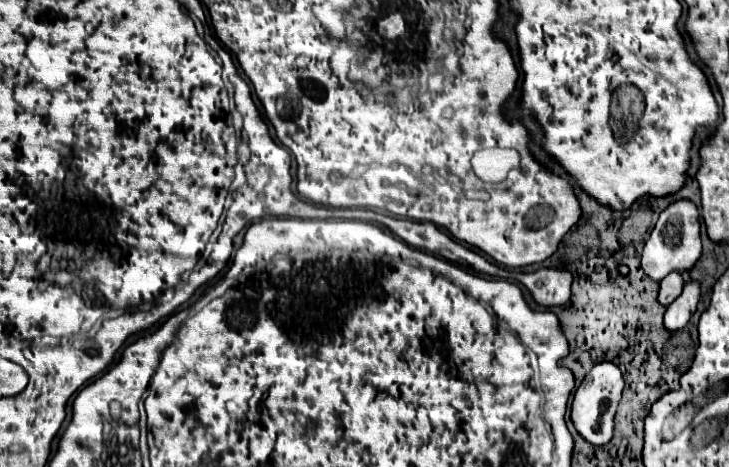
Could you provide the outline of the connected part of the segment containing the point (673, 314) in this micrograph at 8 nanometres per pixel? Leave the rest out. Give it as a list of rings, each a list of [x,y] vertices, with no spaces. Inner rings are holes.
[[[689,280],[683,286],[683,292],[667,306],[665,328],[671,330],[671,332],[681,330],[689,322],[691,314],[695,312],[699,298],[701,298],[701,282],[699,280]]]

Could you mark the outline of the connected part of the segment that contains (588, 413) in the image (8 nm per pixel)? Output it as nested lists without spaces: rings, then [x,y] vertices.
[[[599,362],[585,376],[581,386],[575,392],[571,406],[571,420],[581,436],[585,436],[591,444],[607,444],[613,436],[613,416],[615,408],[621,400],[623,390],[623,374],[613,362]]]

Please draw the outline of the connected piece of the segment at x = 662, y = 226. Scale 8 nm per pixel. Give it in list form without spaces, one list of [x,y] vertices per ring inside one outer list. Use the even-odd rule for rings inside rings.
[[[683,198],[683,200],[677,200],[677,202],[669,204],[661,212],[651,236],[645,242],[643,256],[641,256],[641,268],[647,272],[649,278],[659,282],[671,270],[681,270],[683,272],[683,270],[691,268],[699,260],[699,256],[701,256],[699,208],[691,200]]]

